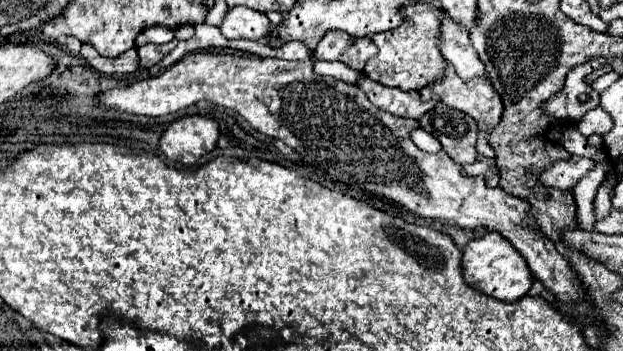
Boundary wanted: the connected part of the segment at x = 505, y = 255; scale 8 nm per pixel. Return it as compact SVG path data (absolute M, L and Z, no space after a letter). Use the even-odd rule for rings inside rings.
M490 231L486 235L482 235L480 239L472 239L464 251L462 251L462 269L464 269L464 281L490 295L496 297L500 301L508 301L514 303L518 299L522 299L528 289L532 287L532 271L526 265L526 259L510 245L510 241L506 241L504 237L500 237L500 233Z

